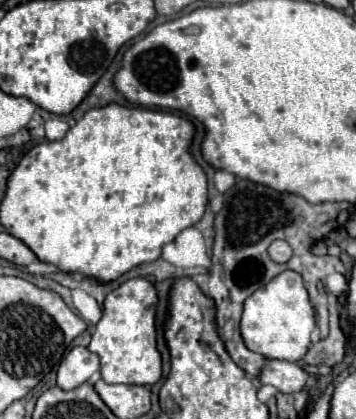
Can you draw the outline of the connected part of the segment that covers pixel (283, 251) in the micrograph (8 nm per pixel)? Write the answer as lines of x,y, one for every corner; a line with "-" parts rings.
272,241
272,245
268,247
268,255
276,263
286,263
292,255
292,247
286,241

